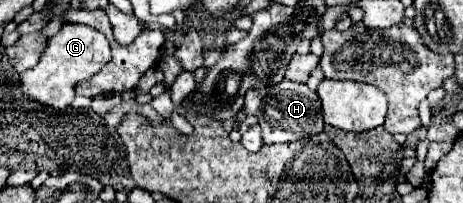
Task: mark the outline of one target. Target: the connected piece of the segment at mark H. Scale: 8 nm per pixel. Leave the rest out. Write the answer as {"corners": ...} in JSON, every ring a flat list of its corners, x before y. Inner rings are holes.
{"corners":[[282,80,280,84,274,84,270,88,250,90,246,94,244,110,248,114,254,114,260,118,264,144,276,144,276,142,286,144,286,142,304,140,314,134,320,134,324,128,318,94,314,90,310,90,306,84,298,84,298,82,290,82,290,80]]}

